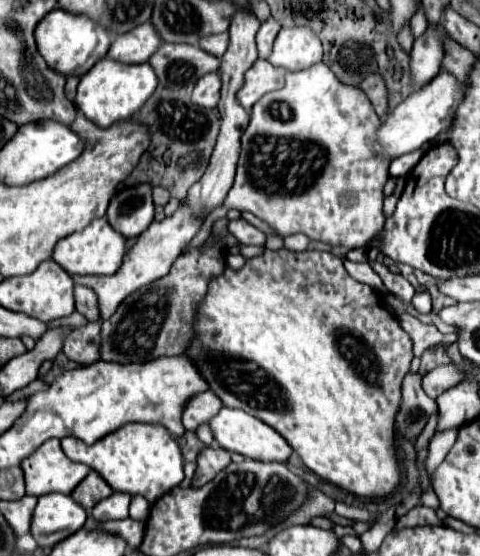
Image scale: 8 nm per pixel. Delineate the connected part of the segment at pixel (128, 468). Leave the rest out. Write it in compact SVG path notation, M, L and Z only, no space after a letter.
M130 423L96 441L94 445L86 445L76 437L66 437L62 441L62 449L68 459L98 471L114 491L142 495L150 503L184 481L184 459L180 445L164 425Z

